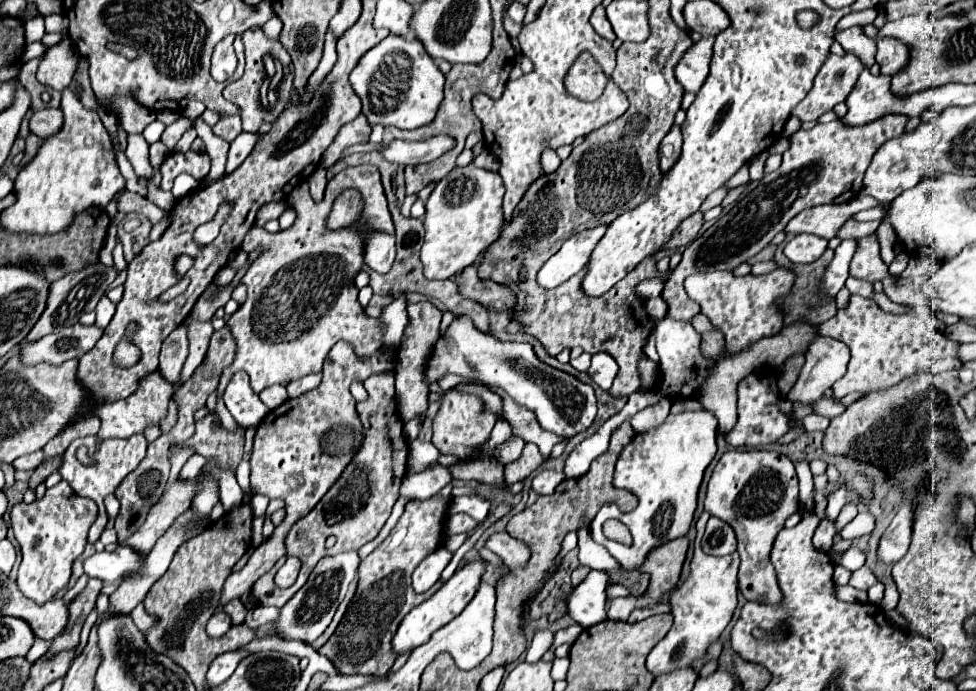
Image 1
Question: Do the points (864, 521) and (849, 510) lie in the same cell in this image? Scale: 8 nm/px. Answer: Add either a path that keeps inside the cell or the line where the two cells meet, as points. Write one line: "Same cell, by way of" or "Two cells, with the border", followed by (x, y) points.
Two cells, with the border (840, 534), (842, 529), (848, 523), (850, 523), (861, 510)

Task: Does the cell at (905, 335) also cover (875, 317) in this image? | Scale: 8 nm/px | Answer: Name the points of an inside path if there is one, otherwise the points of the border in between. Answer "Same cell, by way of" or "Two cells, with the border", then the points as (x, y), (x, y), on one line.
Same cell, by way of (888, 319)

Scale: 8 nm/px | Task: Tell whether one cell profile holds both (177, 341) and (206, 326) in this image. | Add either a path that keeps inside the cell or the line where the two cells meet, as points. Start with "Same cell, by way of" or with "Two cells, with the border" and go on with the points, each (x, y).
Two cells, with the border (184, 323), (187, 329), (187, 336), (189, 341), (189, 355), (186, 359), (186, 362), (184, 363), (181, 374), (181, 380), (184, 381)

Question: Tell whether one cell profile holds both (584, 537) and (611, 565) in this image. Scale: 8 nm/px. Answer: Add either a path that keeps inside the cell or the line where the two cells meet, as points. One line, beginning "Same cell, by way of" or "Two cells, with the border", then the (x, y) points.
Same cell, by way of (594, 552)

